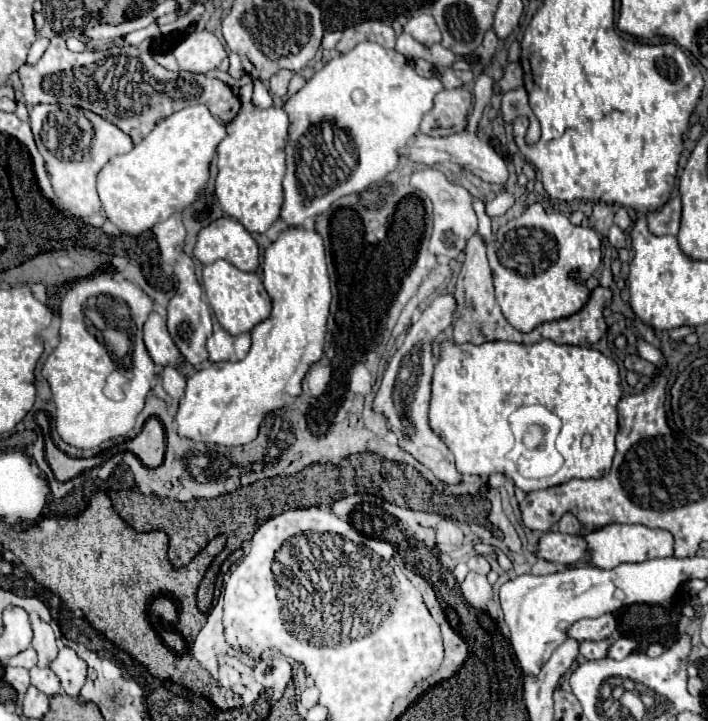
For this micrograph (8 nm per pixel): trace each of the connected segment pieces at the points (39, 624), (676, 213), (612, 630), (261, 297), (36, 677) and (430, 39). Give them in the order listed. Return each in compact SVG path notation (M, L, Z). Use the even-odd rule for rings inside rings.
M32 613L30 619L32 619L32 629L34 629L32 647L38 653L38 667L50 667L54 657L58 655L58 647L56 647L52 627L48 623L40 621L40 617L36 613Z
M680 197L670 199L660 211L648 215L648 229L654 235L676 235L680 227Z
M604 613L598 619L580 619L568 629L568 635L576 641L584 641L584 639L598 641L598 639L606 639L606 637L614 637L615 641L621 636L616 620L614 613Z
M220 259L210 265L204 265L202 271L202 287L208 297L208 305L214 311L218 323L230 333L246 333L256 323L264 321L270 315L270 297L262 285L262 279L256 273L246 273L234 267L232 263Z
M32 667L30 669L30 681L34 687L38 687L44 695L48 697L54 697L58 693L62 693L62 687L58 685L58 677L54 675L52 669L38 669L38 667Z
M428 13L412 15L408 19L408 23L404 25L404 33L412 35L422 45L434 45L440 41L440 29L438 29L434 17Z

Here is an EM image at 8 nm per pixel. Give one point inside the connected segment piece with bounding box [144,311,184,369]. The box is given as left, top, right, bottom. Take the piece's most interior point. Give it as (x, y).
(164, 353)

